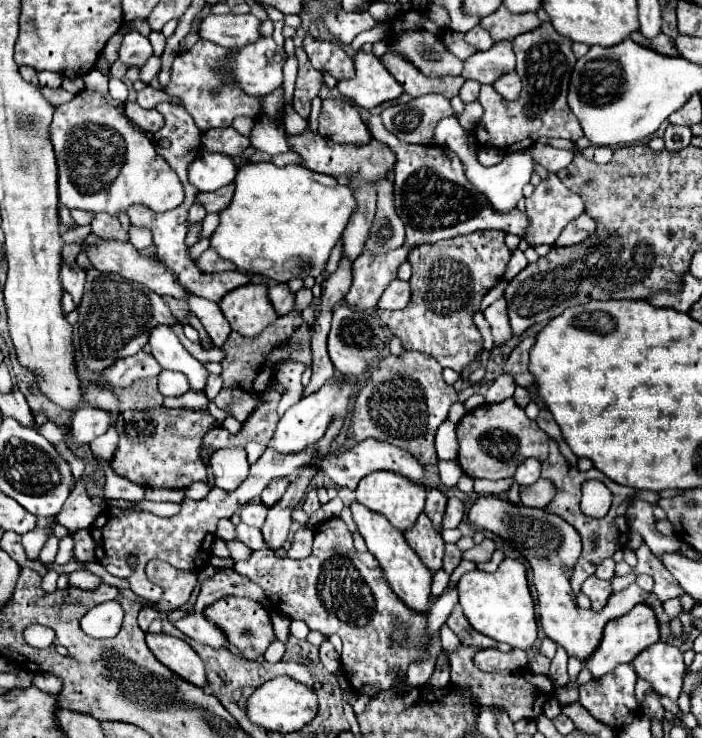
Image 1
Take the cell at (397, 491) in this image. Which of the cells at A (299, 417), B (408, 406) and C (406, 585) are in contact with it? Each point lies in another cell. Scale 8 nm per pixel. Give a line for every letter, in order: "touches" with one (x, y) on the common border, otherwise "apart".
A: apart
B: apart
C: touches (380, 515)

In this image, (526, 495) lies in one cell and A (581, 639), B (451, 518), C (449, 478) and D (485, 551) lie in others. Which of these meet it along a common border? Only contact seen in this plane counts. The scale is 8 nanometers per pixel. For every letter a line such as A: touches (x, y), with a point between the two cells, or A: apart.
A: touches (531, 506)
B: apart
C: apart
D: apart

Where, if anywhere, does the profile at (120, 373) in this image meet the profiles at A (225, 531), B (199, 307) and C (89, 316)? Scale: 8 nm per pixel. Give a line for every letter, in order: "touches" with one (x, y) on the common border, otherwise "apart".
A: apart
B: apart
C: touches (121, 358)

